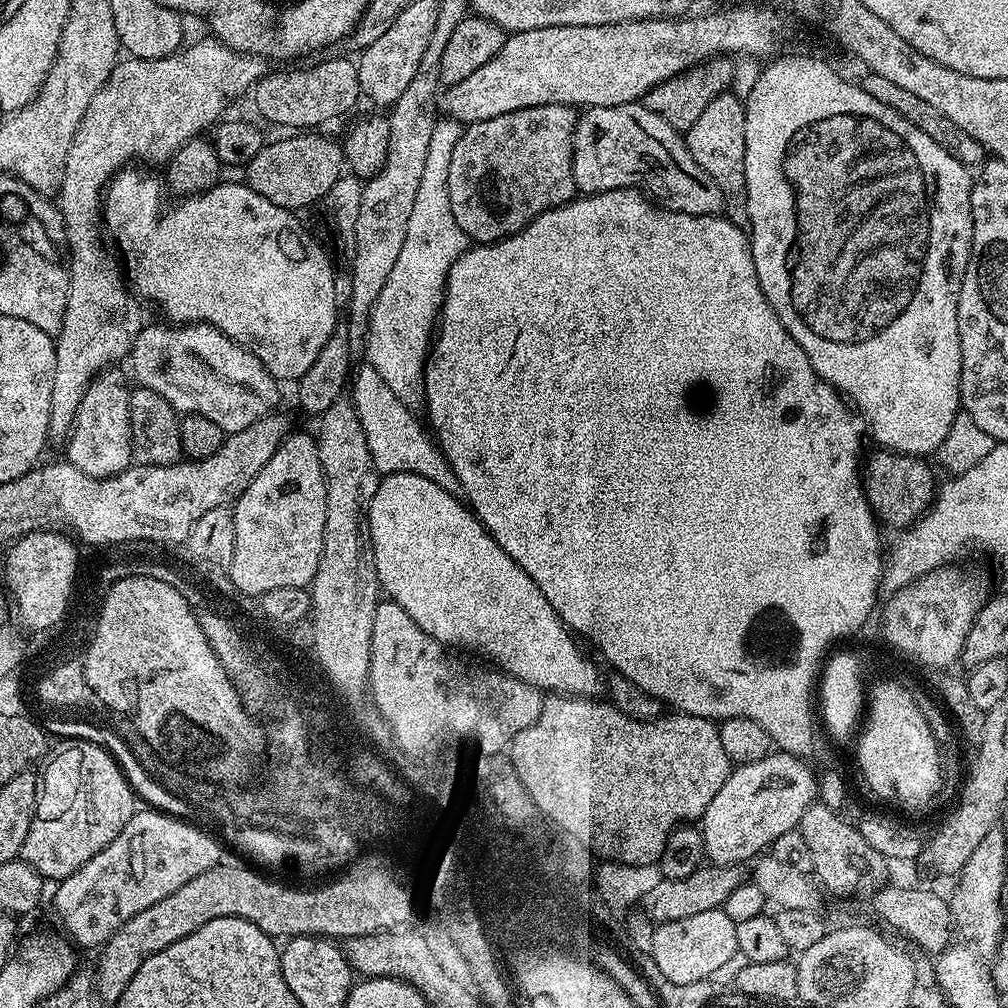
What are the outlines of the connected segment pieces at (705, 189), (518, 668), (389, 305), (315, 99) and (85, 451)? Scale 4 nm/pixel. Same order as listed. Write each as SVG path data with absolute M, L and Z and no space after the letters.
M640 102L590 108L577 119L572 135L572 173L577 193L580 194L609 192L615 188L635 188L643 190L660 207L668 208L672 212L699 216L714 216L724 212L724 195L722 190L718 190L718 182L714 182L714 178L710 178L710 174L706 174L706 170L702 170L702 166L694 162L688 152L685 137Z
M393 472L381 479L370 502L368 529L372 535L374 562L381 589L426 634L449 649L469 648L493 660L495 667L518 678L544 694L587 696L596 698L602 692L602 678L592 660L587 660L576 645L573 635L560 615L546 602L546 594L538 590L534 578L494 542L476 513L463 499L452 496L430 478Z
M451 118L439 121L434 135L430 137L430 150L426 154L426 167L422 169L422 182L418 185L418 198L414 198L414 211L410 213L410 226L406 226L406 242L402 242L402 254L398 254L398 262L394 262L394 270L386 278L382 292L378 294L374 310L368 319L368 339L366 341L366 362L394 390L394 394L407 406L415 409L424 403L424 366L430 351L430 341L434 336L440 318L440 308L444 304L444 287L448 285L448 271L454 262L467 252L470 241L462 226L454 218L454 210L450 210L450 154L454 154L454 146L461 124Z
M344 56L320 60L309 68L292 68L289 72L269 71L250 92L250 97L256 103L256 112L261 116L259 119L288 128L284 130L316 130L321 127L319 124L328 124L331 120L346 115L362 100L362 93L358 82L357 61Z
M109 366L88 383L86 394L82 394L82 402L76 411L76 422L66 440L67 463L78 466L82 474L103 480L126 471L134 463L130 438L130 384L124 381L118 369Z

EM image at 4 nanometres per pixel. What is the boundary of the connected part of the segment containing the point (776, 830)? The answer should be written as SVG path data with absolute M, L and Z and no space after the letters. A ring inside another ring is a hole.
M776 750L758 762L733 767L726 782L722 782L722 790L714 794L702 817L704 855L713 865L736 866L741 863L739 860L751 861L771 849L772 843L780 835L786 834L786 830L799 829L800 819L818 796L817 773L812 773L804 764L807 763L801 757Z

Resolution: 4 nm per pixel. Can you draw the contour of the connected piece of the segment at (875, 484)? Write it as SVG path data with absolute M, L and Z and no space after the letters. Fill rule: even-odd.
M876 450L869 460L867 457L863 461L864 493L881 525L889 524L892 530L903 530L928 511L938 487L938 480L932 477L932 468L928 463L922 456L903 456L900 452L887 450Z

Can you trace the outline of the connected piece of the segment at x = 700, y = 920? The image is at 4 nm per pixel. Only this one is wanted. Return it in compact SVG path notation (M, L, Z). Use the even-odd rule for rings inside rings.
M715 908L659 925L653 934L650 953L670 982L686 983L708 979L709 974L734 956L737 946L736 923L724 913L723 908Z

